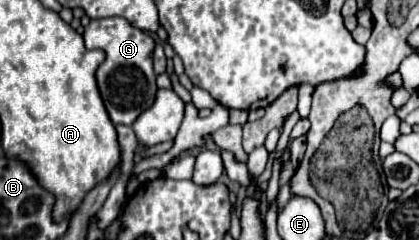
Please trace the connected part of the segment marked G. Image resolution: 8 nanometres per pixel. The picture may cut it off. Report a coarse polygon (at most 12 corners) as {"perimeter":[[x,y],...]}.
{"perimeter":[[124,17],[92,19],[86,49],[114,123],[156,99],[154,39]]}

